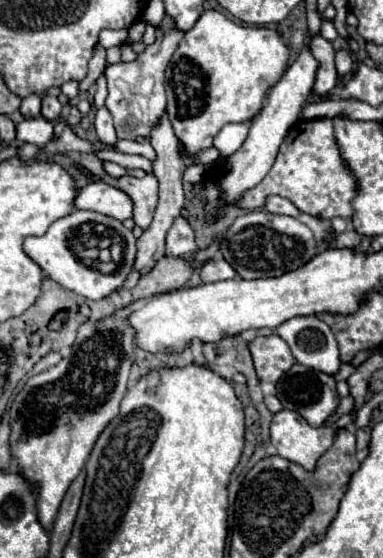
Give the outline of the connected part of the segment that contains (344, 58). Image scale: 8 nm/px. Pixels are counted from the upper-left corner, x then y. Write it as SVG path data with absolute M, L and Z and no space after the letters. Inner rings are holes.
M337 51L335 53L335 65L337 65L337 71L339 71L339 79L353 71L353 59L347 51Z

